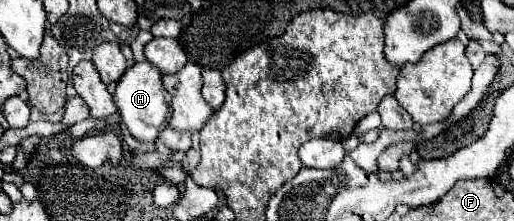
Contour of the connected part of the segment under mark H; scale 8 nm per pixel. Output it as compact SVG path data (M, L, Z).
M149 61L135 63L133 67L129 67L125 71L125 75L117 83L113 101L119 107L121 121L129 127L131 135L137 141L155 141L159 131L167 125L169 115L171 115L171 95L163 87L161 71L153 63L149 63Z

